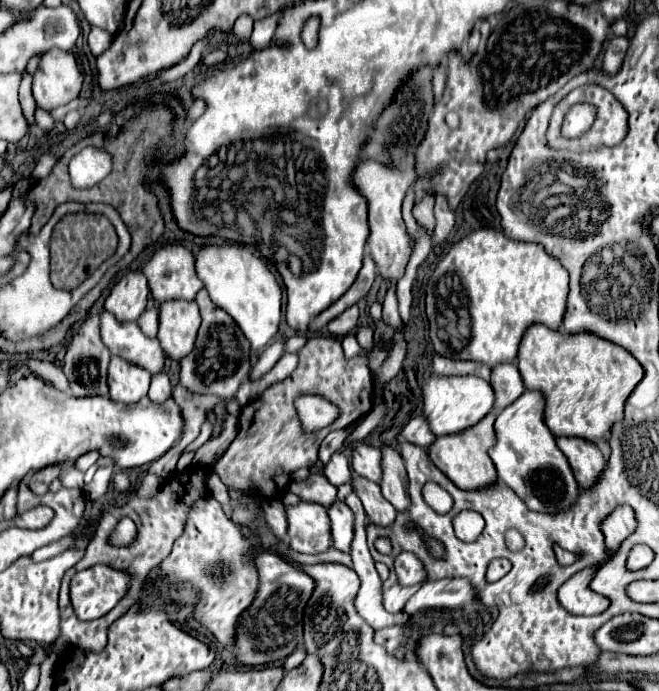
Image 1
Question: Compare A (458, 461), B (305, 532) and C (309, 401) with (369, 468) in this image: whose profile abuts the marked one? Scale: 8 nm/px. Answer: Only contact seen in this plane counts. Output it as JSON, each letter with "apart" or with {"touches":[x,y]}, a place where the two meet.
{"A":"apart","B":"apart","C":"apart"}

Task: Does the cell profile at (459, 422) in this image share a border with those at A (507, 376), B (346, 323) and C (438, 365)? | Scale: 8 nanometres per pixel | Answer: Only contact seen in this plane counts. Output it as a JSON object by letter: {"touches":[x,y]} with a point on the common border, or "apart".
{"A":{"touches":[493,392]},"B":"apart","C":{"touches":[462,375]}}

